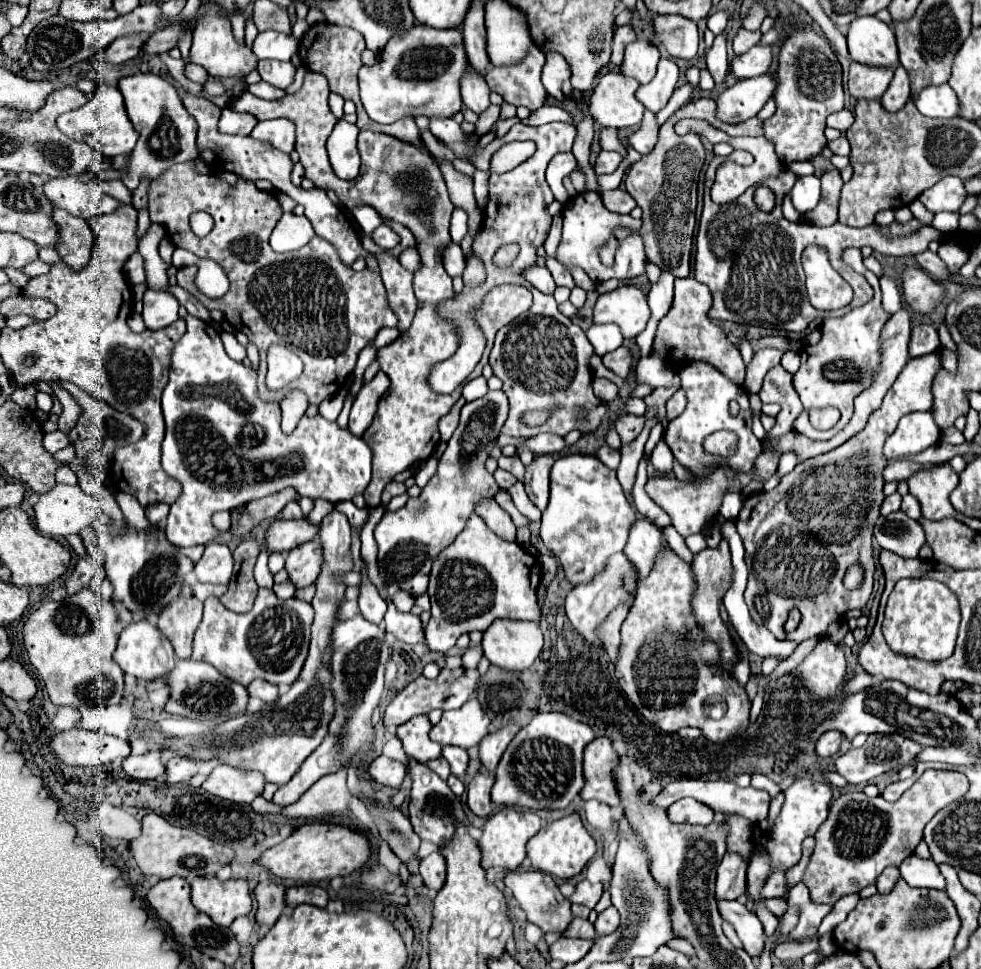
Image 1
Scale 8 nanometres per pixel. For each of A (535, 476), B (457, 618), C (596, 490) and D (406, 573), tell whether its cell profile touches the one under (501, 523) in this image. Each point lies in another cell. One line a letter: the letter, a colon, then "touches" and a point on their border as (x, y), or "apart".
A: apart
B: touches (492, 530)
C: apart
D: touches (481, 503)

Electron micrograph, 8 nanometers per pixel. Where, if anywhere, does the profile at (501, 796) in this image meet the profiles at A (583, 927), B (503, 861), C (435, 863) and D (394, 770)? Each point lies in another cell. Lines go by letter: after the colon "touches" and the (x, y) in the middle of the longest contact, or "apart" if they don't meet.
A: apart
B: touches (520, 808)
C: apart
D: apart

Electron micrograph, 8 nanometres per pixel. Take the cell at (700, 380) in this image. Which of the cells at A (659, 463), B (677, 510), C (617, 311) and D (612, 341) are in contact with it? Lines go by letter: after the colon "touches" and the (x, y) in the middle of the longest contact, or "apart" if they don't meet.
A: touches (669, 448)
B: touches (715, 469)
C: apart
D: apart

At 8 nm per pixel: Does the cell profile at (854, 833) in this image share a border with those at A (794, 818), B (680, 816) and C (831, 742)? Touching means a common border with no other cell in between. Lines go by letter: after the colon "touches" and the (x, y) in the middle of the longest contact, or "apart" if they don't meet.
A: touches (827, 815)
B: apart
C: apart

